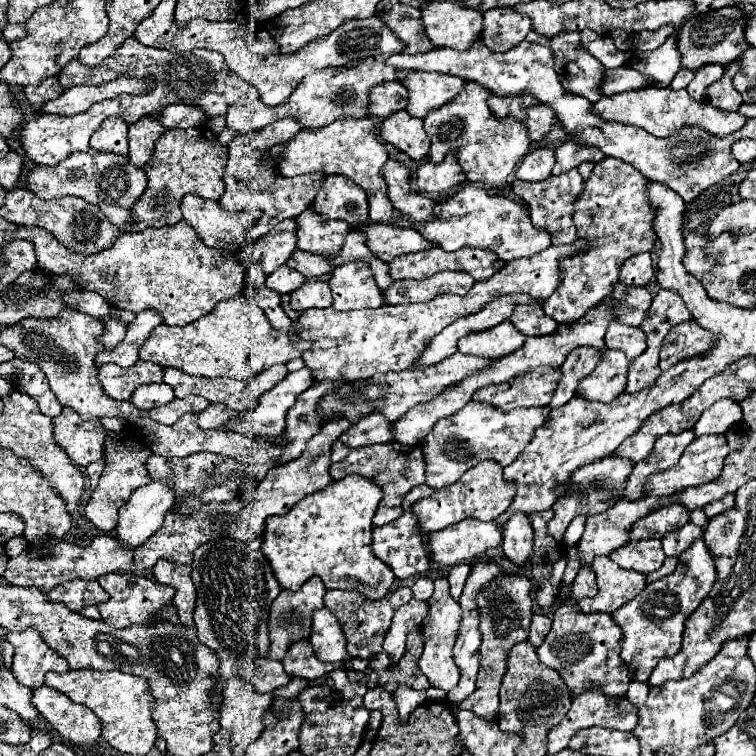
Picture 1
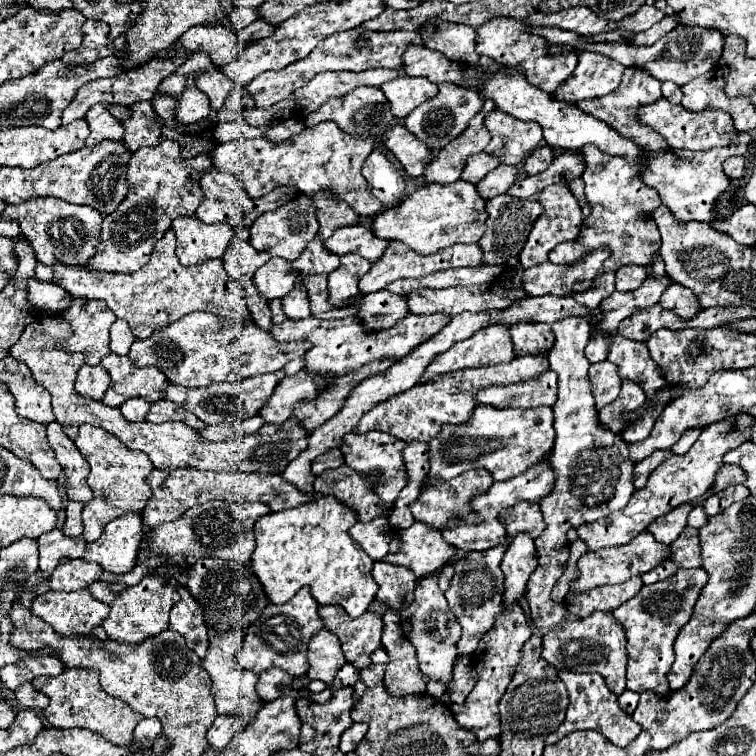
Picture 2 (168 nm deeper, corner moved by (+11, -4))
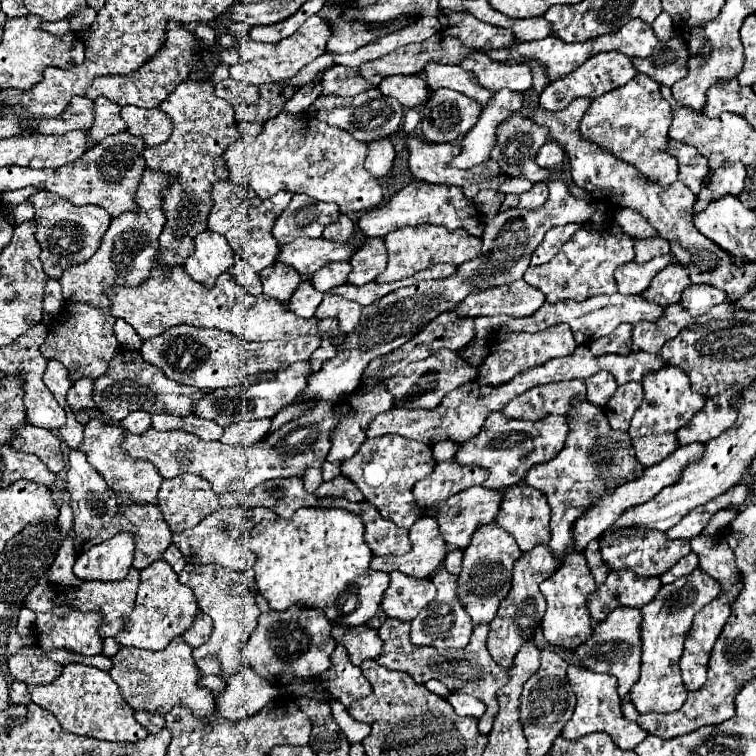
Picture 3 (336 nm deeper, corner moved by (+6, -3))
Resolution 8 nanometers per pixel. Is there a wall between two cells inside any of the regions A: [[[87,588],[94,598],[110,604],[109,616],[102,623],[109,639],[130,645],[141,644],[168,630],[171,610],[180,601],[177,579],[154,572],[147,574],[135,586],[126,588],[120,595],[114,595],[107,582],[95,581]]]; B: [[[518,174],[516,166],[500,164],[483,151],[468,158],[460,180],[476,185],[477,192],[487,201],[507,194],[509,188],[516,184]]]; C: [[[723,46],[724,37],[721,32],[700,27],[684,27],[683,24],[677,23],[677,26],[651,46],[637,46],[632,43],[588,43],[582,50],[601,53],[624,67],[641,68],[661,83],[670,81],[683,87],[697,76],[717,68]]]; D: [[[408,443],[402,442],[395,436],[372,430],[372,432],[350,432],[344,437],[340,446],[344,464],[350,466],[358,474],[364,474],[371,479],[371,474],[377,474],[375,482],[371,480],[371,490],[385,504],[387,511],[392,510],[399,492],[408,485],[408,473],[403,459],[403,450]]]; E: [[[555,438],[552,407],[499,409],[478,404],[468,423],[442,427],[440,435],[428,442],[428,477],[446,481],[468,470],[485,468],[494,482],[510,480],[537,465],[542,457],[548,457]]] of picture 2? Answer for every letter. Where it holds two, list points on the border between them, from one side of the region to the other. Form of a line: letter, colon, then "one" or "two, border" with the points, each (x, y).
A: one
B: two, border (499, 165), (491, 169), (475, 184)
C: one
D: one
E: one

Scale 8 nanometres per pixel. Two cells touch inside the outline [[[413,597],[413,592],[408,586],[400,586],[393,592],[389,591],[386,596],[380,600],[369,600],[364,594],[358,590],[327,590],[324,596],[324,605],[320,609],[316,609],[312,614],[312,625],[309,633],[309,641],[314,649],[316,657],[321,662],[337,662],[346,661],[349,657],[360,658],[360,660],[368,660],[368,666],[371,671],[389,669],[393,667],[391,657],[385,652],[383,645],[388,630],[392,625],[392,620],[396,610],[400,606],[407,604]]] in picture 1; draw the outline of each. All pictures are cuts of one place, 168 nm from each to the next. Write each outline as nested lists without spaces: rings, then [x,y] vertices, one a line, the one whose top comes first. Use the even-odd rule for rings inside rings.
[[[400,586],[393,592],[389,591],[380,600],[369,600],[358,590],[327,590],[324,596],[325,608],[332,612],[344,631],[346,651],[348,657],[368,660],[371,671],[389,669],[393,667],[391,657],[385,652],[383,645],[396,610],[407,604],[413,597],[413,592],[408,586]]]
[[[325,607],[316,609],[312,614],[309,641],[321,662],[346,661],[349,658],[344,631]]]

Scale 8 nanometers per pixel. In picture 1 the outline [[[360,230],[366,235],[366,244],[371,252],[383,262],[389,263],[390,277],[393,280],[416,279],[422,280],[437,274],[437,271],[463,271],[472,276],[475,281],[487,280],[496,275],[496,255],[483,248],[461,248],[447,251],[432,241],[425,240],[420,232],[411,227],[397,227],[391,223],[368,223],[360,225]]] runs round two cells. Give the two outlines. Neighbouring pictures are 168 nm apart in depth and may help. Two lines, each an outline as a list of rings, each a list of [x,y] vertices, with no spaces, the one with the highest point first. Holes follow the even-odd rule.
[[[394,222],[368,223],[358,229],[364,231],[368,248],[383,262],[390,263],[397,256],[433,248],[433,242],[425,240],[420,232],[411,227],[397,227]]]
[[[433,245],[429,250],[421,250],[421,252],[408,253],[403,256],[397,256],[396,259],[389,263],[390,277],[393,280],[416,279],[422,280],[437,274],[437,271],[463,271],[472,276],[475,281],[487,280],[496,275],[497,268],[495,263],[498,261],[496,255],[485,251],[483,248],[461,248],[460,250],[447,251],[440,246]]]

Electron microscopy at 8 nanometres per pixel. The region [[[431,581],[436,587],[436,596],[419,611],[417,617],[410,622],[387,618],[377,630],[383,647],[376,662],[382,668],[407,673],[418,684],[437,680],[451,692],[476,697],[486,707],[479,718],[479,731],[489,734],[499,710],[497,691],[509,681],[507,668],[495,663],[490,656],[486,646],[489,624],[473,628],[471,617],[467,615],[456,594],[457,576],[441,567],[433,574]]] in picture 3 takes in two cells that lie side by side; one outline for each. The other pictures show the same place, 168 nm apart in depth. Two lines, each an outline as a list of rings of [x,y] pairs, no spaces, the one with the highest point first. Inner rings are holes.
[[[441,567],[433,574],[431,581],[436,587],[436,596],[419,611],[417,617],[410,620],[410,642],[441,650],[459,650],[467,647],[473,633],[473,624],[457,597],[457,576],[451,575]]]
[[[387,618],[377,631],[382,639],[383,647],[376,662],[382,668],[403,671],[418,684],[425,684],[431,680],[441,681],[451,692],[476,697],[486,707],[486,711],[479,718],[479,731],[482,734],[489,734],[494,717],[499,710],[497,691],[509,681],[507,668],[495,663],[486,646],[490,631],[489,624],[473,628],[467,647],[459,650],[441,650],[414,645],[410,642],[409,622],[399,622],[396,618]]]

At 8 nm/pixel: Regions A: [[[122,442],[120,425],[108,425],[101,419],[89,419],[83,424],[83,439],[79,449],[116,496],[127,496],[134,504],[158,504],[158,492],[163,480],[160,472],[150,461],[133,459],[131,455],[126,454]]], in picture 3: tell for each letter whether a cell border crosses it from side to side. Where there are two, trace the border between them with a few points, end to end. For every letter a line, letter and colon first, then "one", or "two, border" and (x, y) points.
A: one

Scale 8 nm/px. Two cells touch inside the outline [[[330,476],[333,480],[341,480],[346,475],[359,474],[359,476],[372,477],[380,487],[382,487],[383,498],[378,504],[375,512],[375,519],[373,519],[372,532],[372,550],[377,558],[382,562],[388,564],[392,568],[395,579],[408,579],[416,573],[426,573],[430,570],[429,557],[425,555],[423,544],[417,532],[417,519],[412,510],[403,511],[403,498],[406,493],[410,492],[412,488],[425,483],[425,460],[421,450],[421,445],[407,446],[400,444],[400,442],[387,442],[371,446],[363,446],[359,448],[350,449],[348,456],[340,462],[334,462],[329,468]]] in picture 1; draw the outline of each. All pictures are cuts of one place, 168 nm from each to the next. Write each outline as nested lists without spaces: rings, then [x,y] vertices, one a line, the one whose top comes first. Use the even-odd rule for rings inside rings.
[[[387,442],[371,446],[350,449],[348,456],[340,462],[334,462],[329,468],[333,480],[341,480],[346,475],[372,477],[382,487],[383,498],[378,504],[373,519],[373,527],[384,526],[403,513],[403,498],[412,488],[425,483],[425,460],[421,445],[407,446],[400,442]]]
[[[411,509],[403,511],[392,523],[373,527],[371,545],[376,557],[392,568],[397,580],[430,570],[430,559],[423,550]]]

